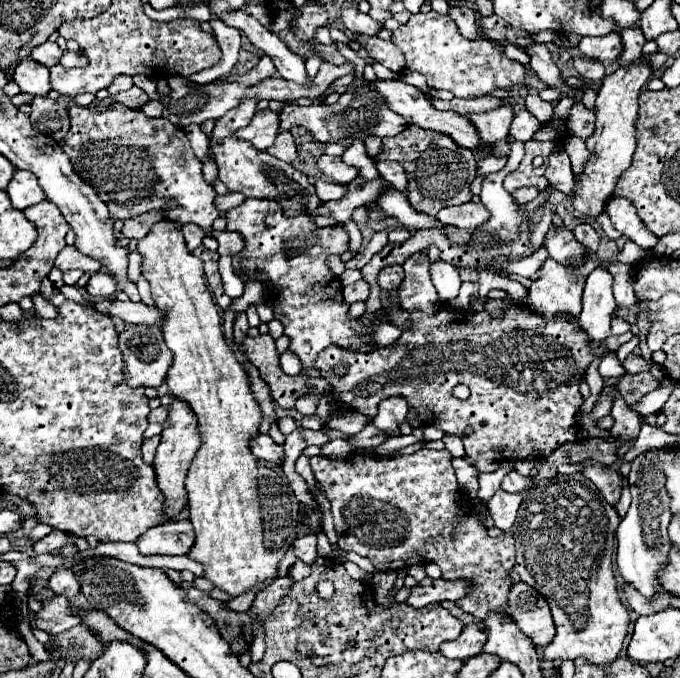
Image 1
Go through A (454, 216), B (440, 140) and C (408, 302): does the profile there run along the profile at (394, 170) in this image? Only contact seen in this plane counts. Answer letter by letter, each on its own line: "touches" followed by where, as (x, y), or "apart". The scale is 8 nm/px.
A: apart
B: touches (400, 165)
C: apart

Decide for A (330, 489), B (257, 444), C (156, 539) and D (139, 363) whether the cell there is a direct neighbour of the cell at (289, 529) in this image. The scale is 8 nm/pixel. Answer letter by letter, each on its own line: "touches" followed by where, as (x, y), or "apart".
A: apart
B: touches (257, 457)
C: touches (194, 535)
D: touches (171, 352)

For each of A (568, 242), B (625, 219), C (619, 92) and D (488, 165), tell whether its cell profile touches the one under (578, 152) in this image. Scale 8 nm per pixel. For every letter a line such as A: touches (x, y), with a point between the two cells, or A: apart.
A: apart
B: apart
C: touches (586, 160)
D: apart

